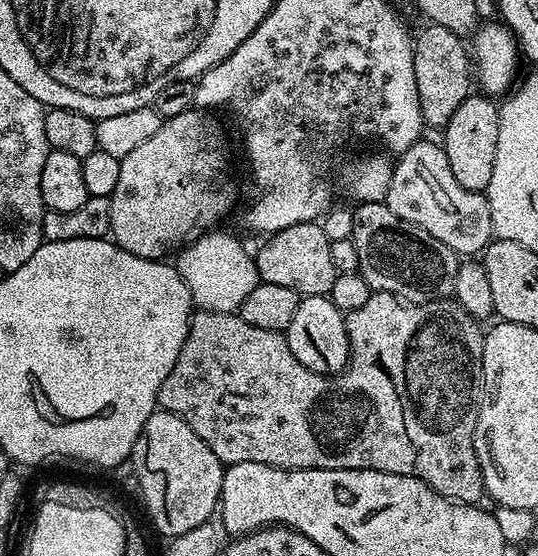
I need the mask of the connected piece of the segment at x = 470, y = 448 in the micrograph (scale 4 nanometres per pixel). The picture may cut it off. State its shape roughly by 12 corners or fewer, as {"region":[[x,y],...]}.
{"region":[[385,291],[316,374],[197,310],[156,398],[212,451],[316,429],[348,469],[486,495],[485,332]]}

